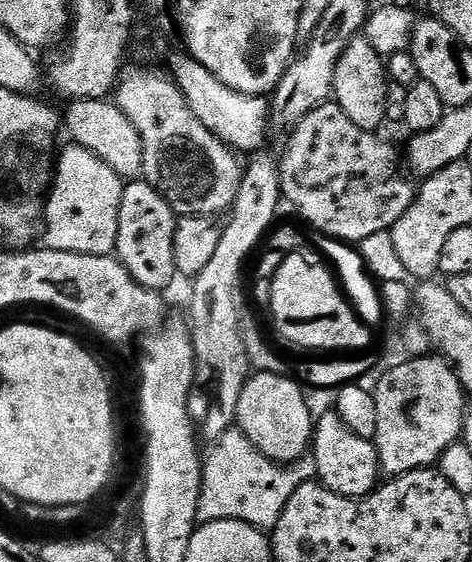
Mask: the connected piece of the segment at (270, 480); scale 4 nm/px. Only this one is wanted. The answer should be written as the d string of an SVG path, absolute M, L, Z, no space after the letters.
M238 428L230 429L221 438L215 439L213 446L216 447L209 454L207 451L202 462L204 479L200 485L198 504L198 518L201 523L242 520L262 531L271 531L278 524L290 496L294 496L294 492L302 483L311 482L317 477L315 460L311 456L305 456L291 465L272 462L265 454L258 452L258 448L254 448L254 444L250 444L248 437Z

